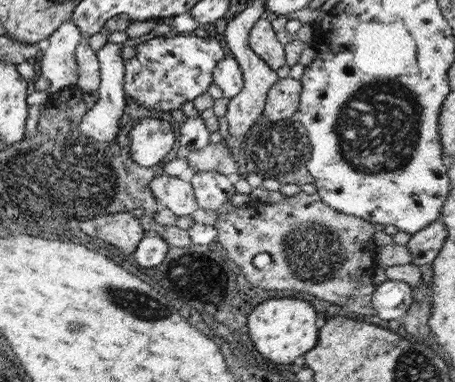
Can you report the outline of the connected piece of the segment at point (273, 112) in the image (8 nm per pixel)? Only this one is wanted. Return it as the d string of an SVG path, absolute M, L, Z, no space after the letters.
M293 78L277 80L266 92L261 119L267 121L291 118L297 110L301 84Z

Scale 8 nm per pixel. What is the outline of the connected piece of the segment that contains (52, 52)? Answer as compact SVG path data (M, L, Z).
M71 20L61 23L46 39L47 46L38 58L39 73L45 76L47 83L49 83L48 93L59 93L67 88L76 86L77 66L75 62L74 50L77 43L81 40L83 35L80 33L79 28Z

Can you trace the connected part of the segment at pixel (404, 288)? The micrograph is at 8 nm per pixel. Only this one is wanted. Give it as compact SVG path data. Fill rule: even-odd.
M389 280L374 287L370 301L381 320L395 320L409 310L413 301L412 287L401 281Z

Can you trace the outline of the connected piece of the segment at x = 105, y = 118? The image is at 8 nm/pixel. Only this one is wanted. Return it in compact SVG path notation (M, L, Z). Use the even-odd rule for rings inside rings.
M105 43L96 50L98 60L99 87L95 94L93 107L85 113L78 124L78 131L87 136L87 141L105 143L115 143L115 138L119 133L119 117L125 108L126 97L123 92L124 60L121 58L120 50L123 44Z

